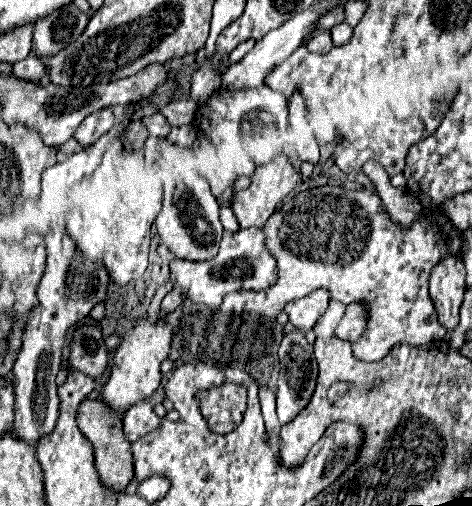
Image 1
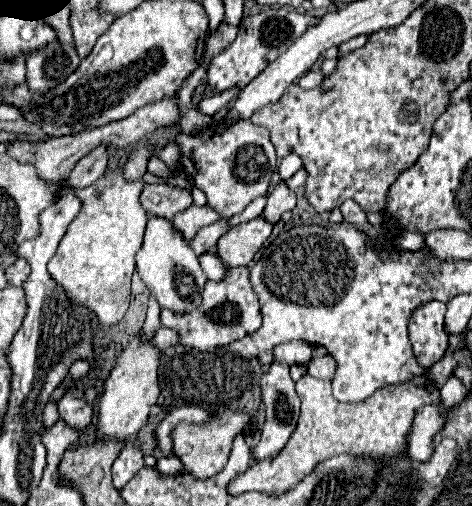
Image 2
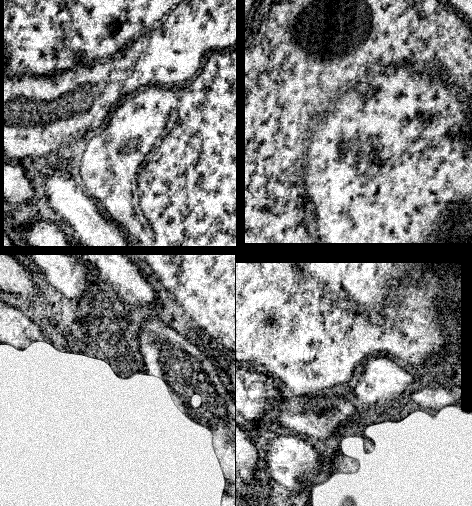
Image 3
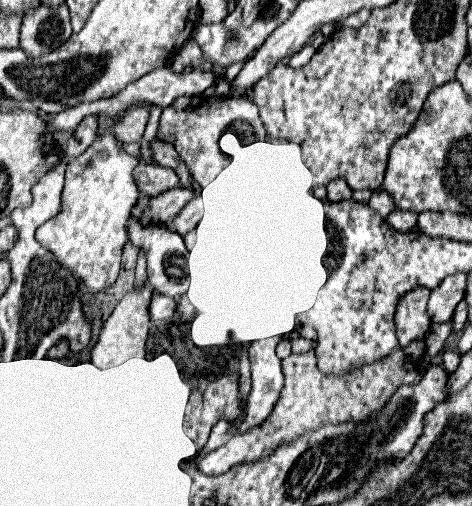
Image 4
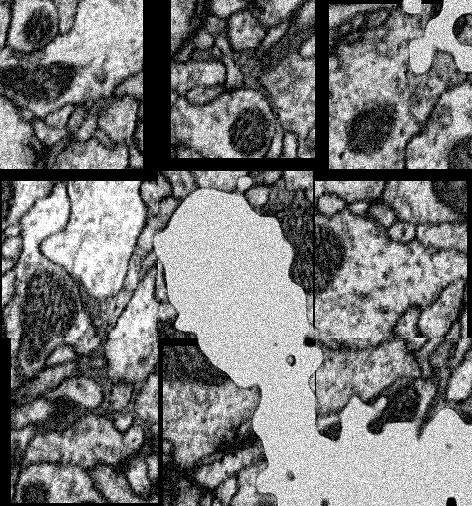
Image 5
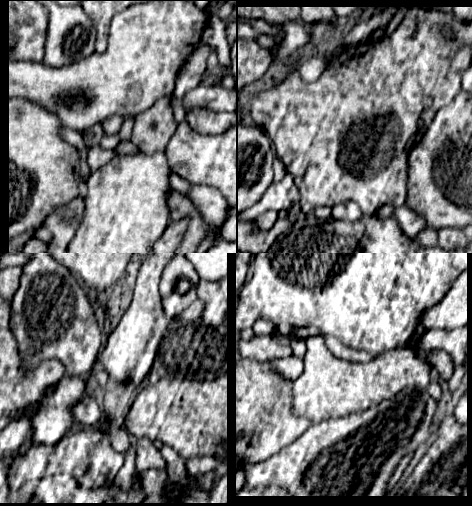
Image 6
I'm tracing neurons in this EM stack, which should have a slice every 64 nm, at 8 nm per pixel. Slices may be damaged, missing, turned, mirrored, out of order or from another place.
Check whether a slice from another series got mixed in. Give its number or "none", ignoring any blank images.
3

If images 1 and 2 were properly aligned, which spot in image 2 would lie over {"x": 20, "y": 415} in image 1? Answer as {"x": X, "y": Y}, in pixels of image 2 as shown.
{"x": 5, "y": 464}

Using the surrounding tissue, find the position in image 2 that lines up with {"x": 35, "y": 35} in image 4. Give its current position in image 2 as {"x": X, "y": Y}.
{"x": 43, "y": 65}

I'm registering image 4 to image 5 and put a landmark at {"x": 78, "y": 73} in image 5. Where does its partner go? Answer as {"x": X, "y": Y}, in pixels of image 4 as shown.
{"x": 93, "y": 73}

